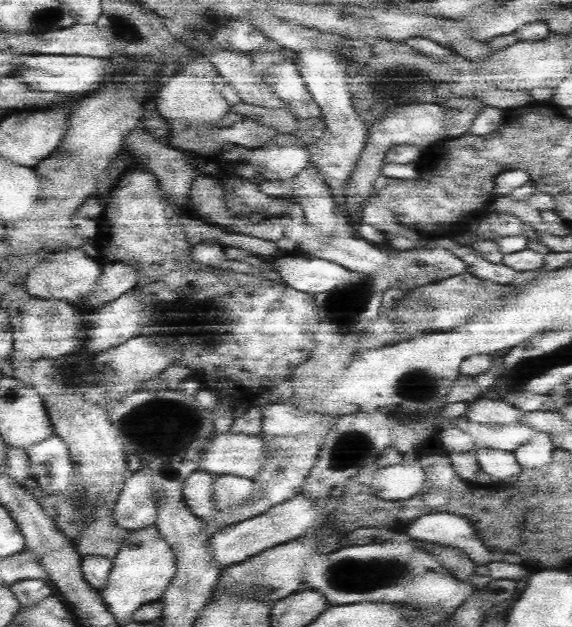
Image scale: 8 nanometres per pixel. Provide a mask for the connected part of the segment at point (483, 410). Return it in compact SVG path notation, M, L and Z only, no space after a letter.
M478 399L471 401L467 412L470 421L481 424L518 424L519 417L524 413L510 402L496 399Z

